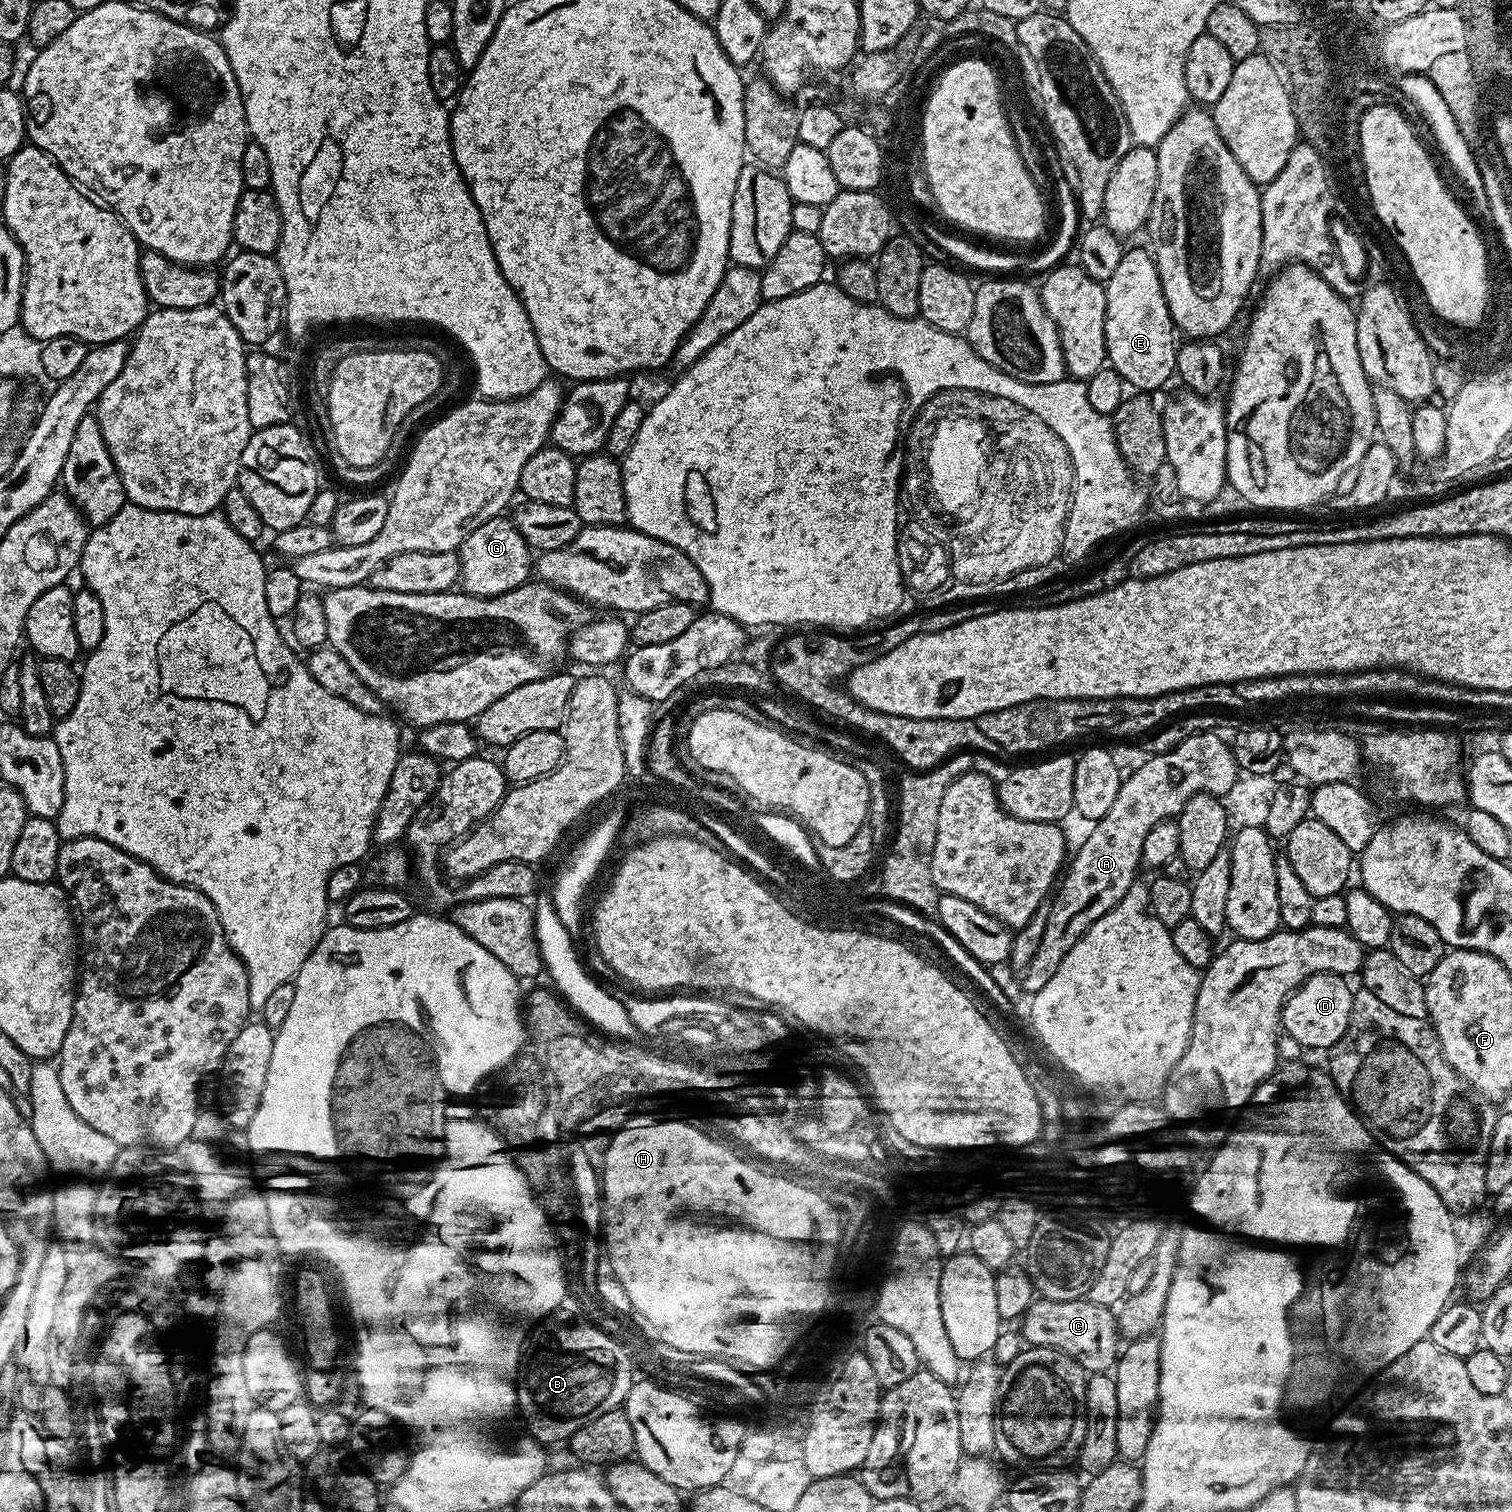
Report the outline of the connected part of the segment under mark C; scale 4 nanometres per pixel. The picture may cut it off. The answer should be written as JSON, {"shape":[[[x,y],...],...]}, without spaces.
{"shape":[[[1087,1298],[1078,1300],[1037,1299],[1022,1318],[1023,1343],[1033,1348],[1053,1348],[1065,1352],[1083,1366],[1085,1372],[1095,1374],[1115,1369],[1122,1351],[1122,1340],[1116,1327],[1116,1312],[1098,1306]]]}

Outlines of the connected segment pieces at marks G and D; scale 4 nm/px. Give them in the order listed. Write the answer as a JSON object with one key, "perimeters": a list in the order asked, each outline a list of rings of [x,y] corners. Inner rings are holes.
{"perimeters":[[[[501,514],[482,522],[460,543],[460,579],[463,591],[470,596],[497,596],[529,583],[534,572],[534,552],[516,529],[515,519]]],[[[1333,972],[1314,974],[1306,978],[1292,991],[1291,996],[1284,1003],[1280,1012],[1280,1022],[1283,1031],[1294,1042],[1298,1042],[1301,1049],[1324,1048],[1330,1050],[1346,1032],[1350,1024],[1350,1010],[1352,1009],[1353,985],[1347,984],[1344,976]]]]}

